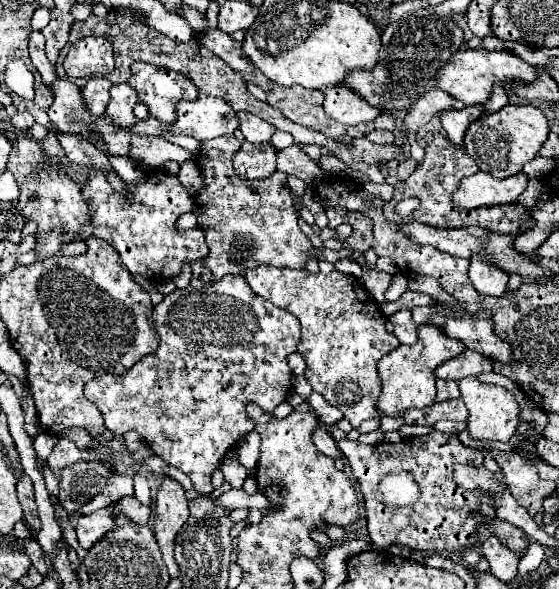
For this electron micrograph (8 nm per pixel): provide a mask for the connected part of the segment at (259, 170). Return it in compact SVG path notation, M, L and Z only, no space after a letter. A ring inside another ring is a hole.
M244 141L234 155L234 173L240 179L260 181L270 177L274 171L276 171L276 149L272 145L248 145L248 141Z

